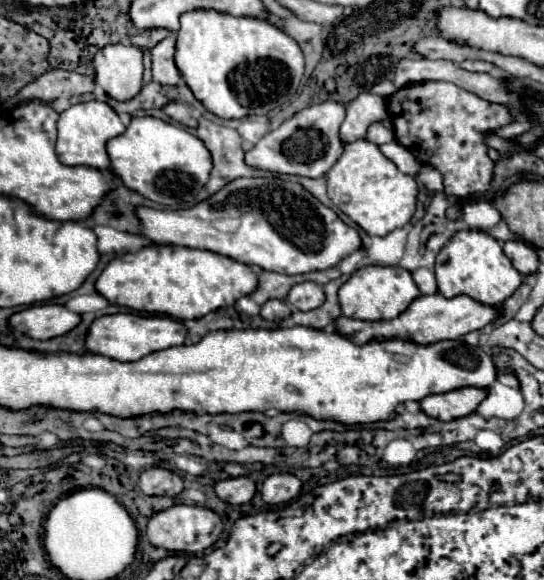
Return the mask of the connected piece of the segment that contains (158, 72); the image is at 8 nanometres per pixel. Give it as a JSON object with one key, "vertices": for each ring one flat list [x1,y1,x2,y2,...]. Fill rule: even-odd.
{"vertices":[[167,36,157,46,151,48,153,80,163,86,175,86,181,78,173,60,173,52,175,52,175,36]]}

